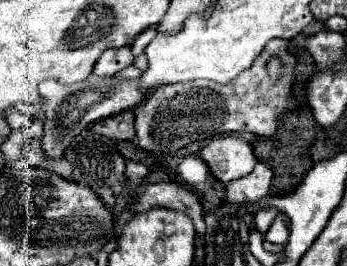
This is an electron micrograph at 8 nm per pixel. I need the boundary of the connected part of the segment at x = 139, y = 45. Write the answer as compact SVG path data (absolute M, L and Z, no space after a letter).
M147 30L147 32L143 32L135 42L133 42L133 52L135 52L135 56L141 56L143 52L145 52L145 48L147 48L147 44L157 36L159 32L157 30Z

